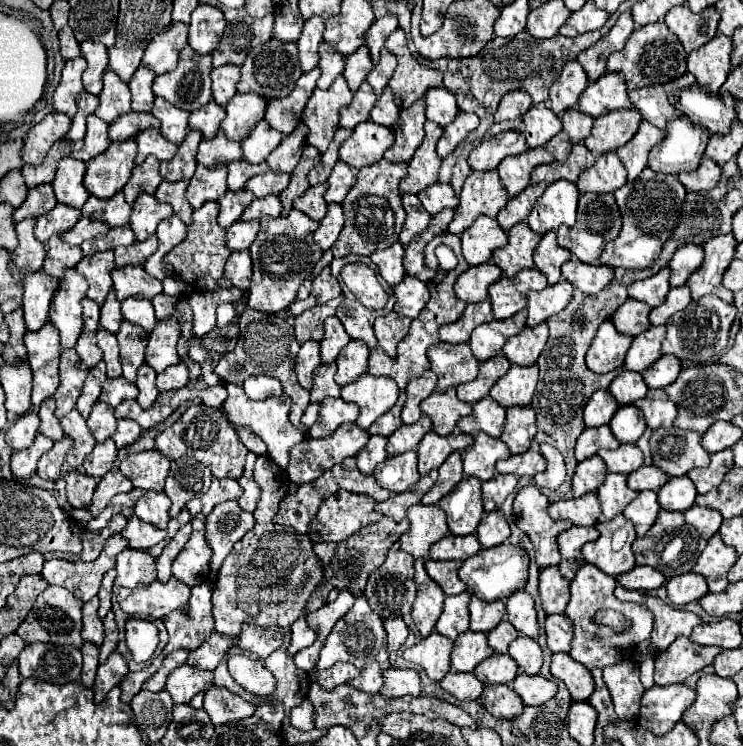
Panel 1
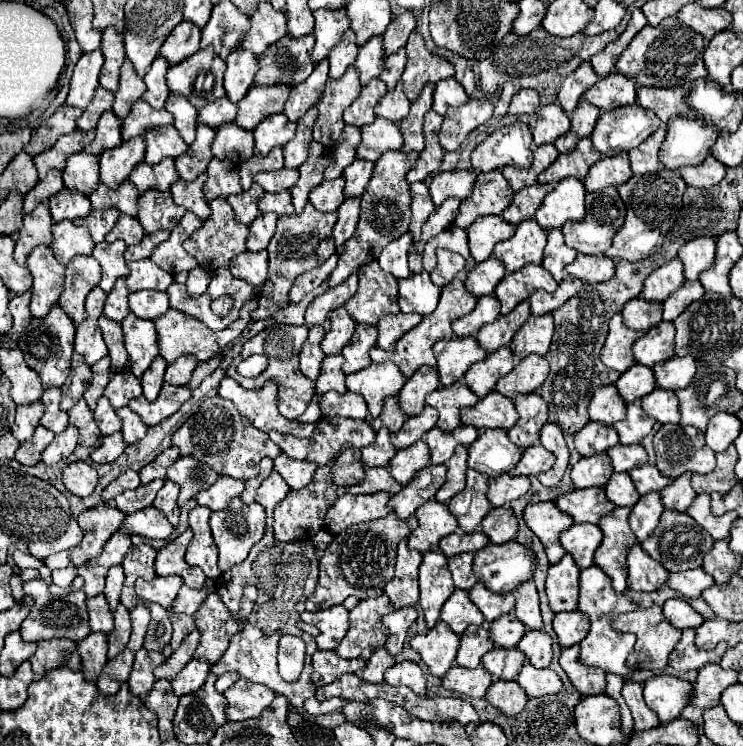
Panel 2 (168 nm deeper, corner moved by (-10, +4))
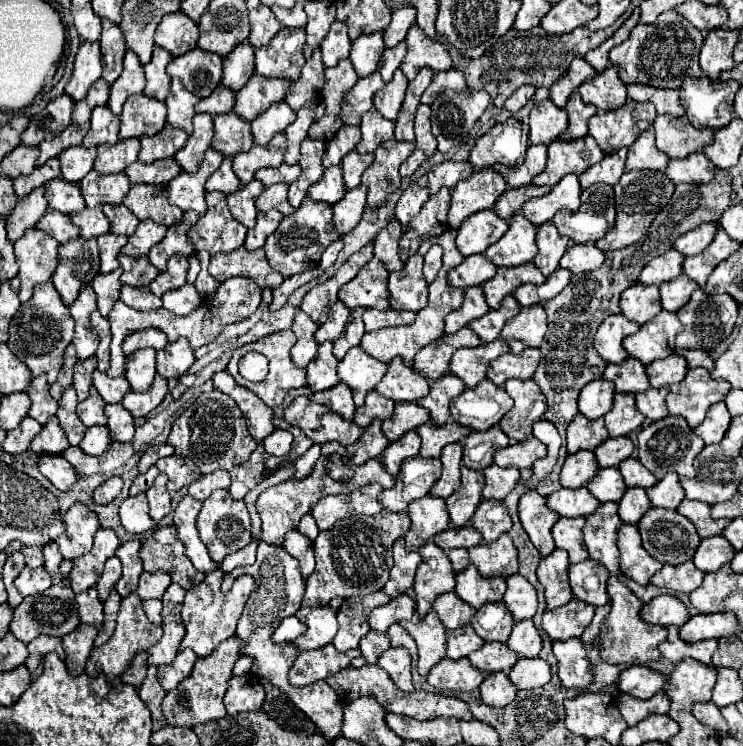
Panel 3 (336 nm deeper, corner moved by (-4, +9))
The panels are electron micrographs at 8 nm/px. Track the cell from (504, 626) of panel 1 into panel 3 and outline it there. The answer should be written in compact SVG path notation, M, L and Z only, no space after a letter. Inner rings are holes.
M500 601L500 603L486 603L482 609L476 611L470 623L484 641L504 643L512 631L514 619L512 613L506 609L506 605L502 605Z

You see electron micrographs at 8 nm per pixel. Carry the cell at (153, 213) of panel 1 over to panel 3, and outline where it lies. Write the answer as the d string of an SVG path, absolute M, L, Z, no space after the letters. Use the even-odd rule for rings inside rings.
M132 185L132 189L124 197L124 205L140 221L152 219L166 227L180 221L182 217L182 211L168 203L164 185Z

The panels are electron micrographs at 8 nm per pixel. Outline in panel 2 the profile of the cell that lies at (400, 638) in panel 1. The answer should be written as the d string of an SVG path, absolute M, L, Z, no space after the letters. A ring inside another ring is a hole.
M406 606L406 608L400 608L392 614L386 614L386 618L382 618L382 624L384 628L388 630L388 640L386 640L386 650L396 656L402 652L402 644L404 644L404 638L406 638L406 632L410 628L410 624L414 624L418 618L416 614L416 608L414 606Z

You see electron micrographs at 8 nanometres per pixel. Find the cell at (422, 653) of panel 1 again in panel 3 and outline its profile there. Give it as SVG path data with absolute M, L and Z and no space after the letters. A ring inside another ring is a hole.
M430 611L418 623L402 621L400 625L414 637L418 645L418 655L420 655L416 665L418 673L428 675L428 671L446 655L446 639L448 639L446 627L442 625L442 621L434 611Z

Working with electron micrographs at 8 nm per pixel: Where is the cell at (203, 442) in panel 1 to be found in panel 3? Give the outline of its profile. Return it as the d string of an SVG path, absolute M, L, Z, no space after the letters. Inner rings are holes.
M216 389L202 393L188 409L182 411L182 415L174 419L168 443L176 449L178 457L192 459L204 475L216 469L230 471L246 463L252 451L258 447L258 441L254 441L254 437L250 437L250 431L246 429L246 419L242 417L238 405L228 395Z

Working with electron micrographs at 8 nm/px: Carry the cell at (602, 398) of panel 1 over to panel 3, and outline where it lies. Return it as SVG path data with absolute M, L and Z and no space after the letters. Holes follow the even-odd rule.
M606 379L590 381L578 397L578 409L588 419L598 419L610 411L614 399L614 383Z

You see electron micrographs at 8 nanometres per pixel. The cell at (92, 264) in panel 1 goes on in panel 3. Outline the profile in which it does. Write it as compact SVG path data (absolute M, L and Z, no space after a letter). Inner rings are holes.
M106 233L98 239L98 249L100 249L100 273L110 273L120 267L118 263L118 253L126 245L128 237L126 235L114 235Z

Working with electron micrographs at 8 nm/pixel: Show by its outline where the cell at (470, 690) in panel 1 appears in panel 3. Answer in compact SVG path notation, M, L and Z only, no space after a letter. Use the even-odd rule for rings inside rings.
M466 657L452 661L442 659L438 665L432 667L428 673L428 683L436 689L450 689L450 691L474 691L480 687L484 675L480 669L470 665Z

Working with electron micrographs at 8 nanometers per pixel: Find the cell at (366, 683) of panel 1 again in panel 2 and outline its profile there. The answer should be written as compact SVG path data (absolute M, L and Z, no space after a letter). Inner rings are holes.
M376 648L374 654L372 654L372 658L368 660L366 668L360 672L360 678L366 680L366 682L372 682L372 684L384 682L384 672L390 666L394 666L394 662L396 662L394 656L390 656L386 648Z

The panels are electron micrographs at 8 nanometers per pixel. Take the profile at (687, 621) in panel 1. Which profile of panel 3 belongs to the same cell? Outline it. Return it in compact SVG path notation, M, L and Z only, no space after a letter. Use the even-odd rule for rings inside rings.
M658 595L642 607L642 619L654 625L682 627L690 619L690 613L688 607L674 595Z

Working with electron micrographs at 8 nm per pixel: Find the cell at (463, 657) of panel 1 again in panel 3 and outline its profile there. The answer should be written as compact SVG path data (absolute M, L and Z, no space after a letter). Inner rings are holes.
M462 625L454 631L448 633L448 651L446 655L450 659L462 659L468 657L472 651L480 649L484 645L484 641L476 635L472 625Z

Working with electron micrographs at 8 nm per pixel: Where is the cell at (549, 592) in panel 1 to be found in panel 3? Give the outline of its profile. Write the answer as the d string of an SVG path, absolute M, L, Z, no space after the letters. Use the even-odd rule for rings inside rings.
M554 549L538 565L538 581L546 589L548 609L566 605L572 599L572 589L568 585L568 553L564 549Z

